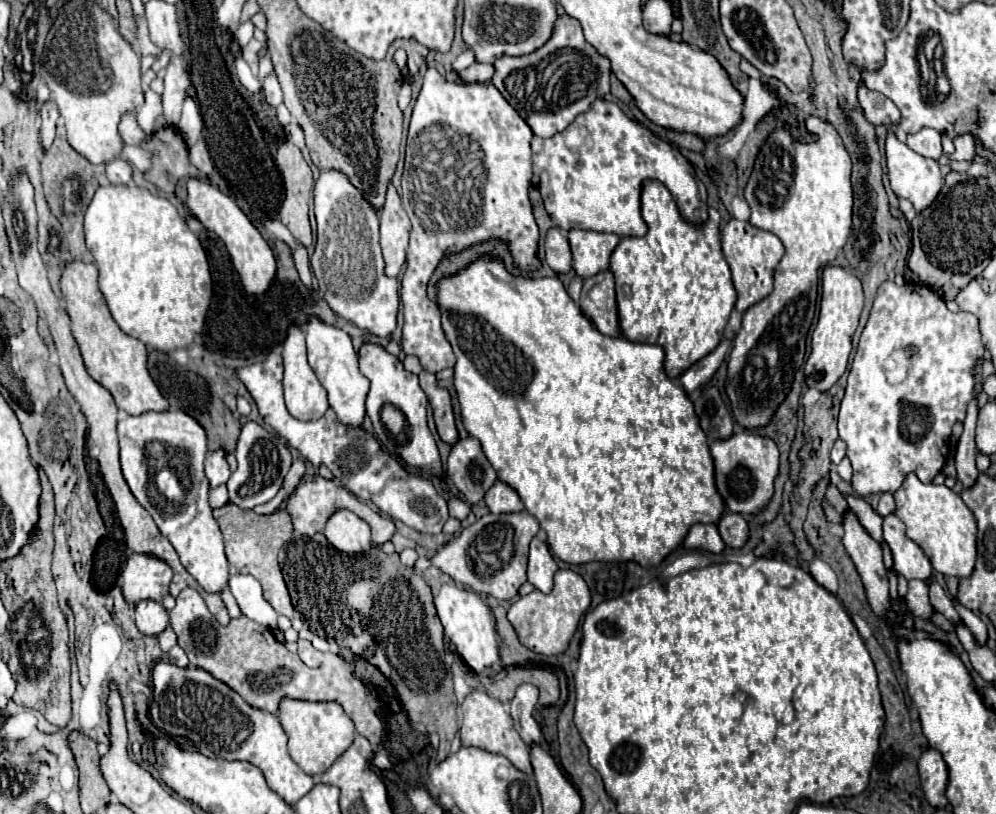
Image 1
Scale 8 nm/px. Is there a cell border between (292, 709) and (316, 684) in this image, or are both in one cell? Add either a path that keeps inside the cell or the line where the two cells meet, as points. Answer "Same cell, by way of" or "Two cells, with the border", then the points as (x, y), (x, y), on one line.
Two cells, with the border (277, 716), (281, 701), (286, 698), (312, 702), (337, 702), (353, 720), (356, 734)

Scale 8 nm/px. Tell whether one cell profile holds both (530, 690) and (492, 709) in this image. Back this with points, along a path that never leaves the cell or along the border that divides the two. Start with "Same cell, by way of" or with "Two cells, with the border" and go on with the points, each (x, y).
Two cells, with the border (507, 705), (507, 709), (509, 709), (512, 720), (514, 721), (516, 732), (519, 733), (521, 739), (523, 739), (523, 741), (528, 746), (530, 746)

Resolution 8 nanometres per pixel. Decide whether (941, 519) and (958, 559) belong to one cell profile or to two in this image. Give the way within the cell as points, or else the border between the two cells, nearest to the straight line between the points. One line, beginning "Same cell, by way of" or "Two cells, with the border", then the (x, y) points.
Same cell, by way of (954, 538)

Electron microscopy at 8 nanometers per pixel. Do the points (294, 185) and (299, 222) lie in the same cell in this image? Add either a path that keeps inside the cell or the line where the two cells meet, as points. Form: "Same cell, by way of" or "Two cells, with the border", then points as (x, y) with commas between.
Same cell, by way of (294, 204)

